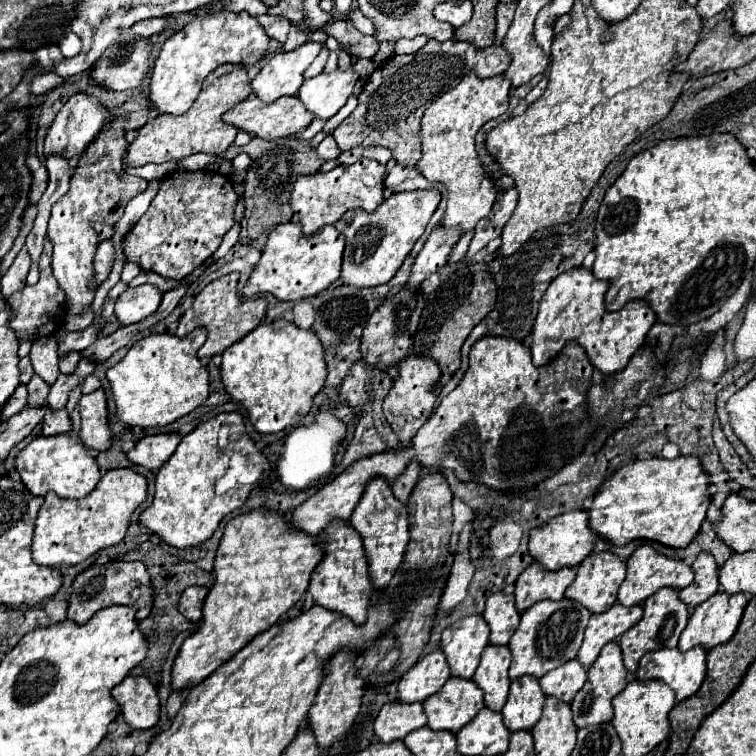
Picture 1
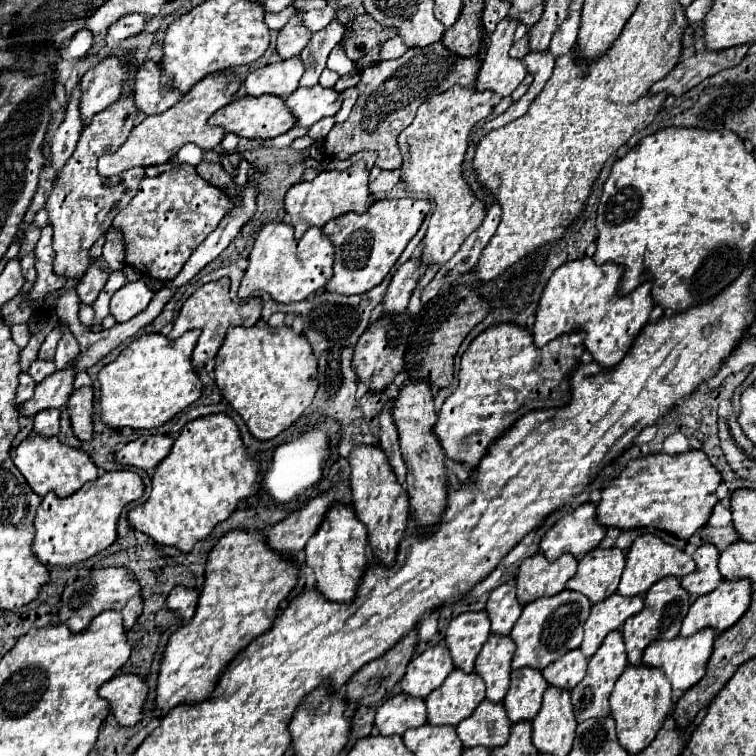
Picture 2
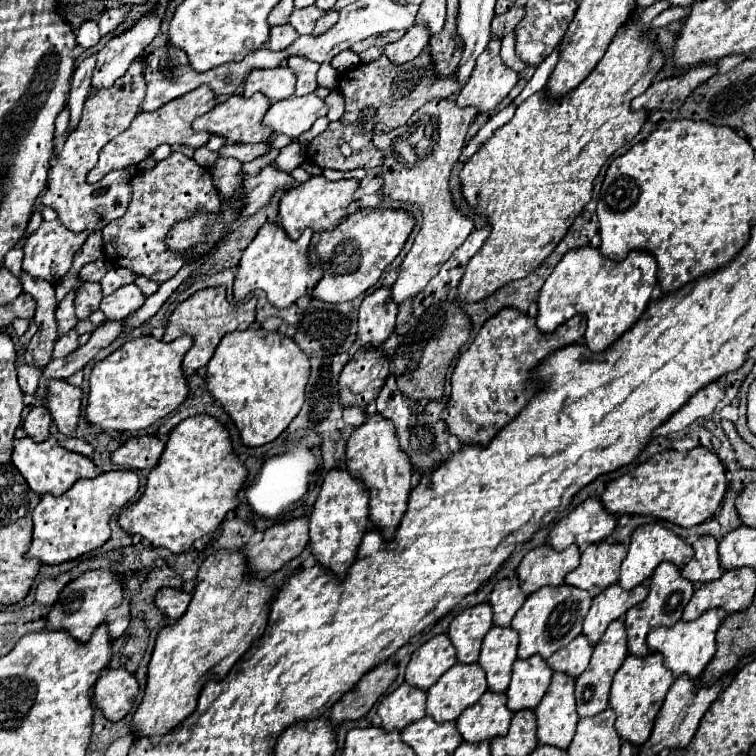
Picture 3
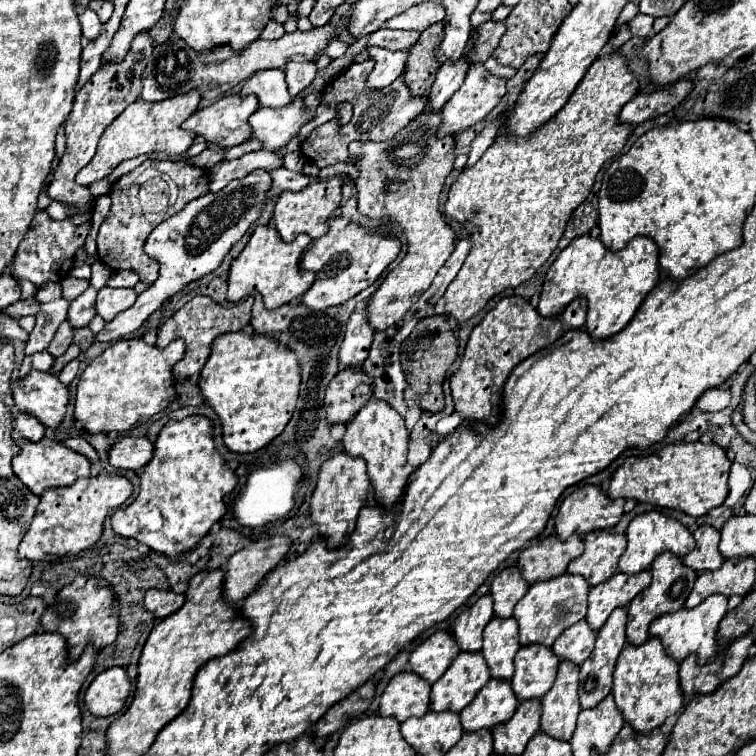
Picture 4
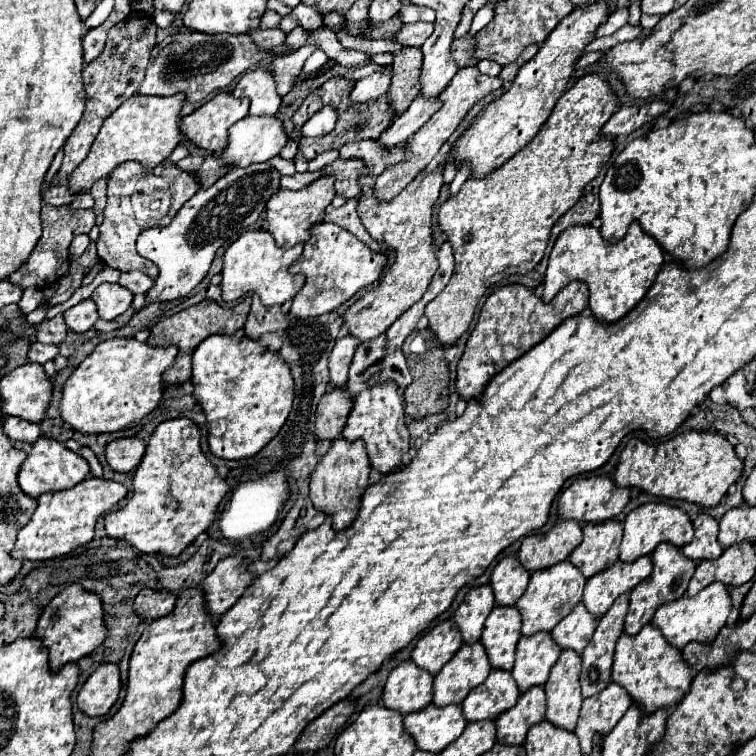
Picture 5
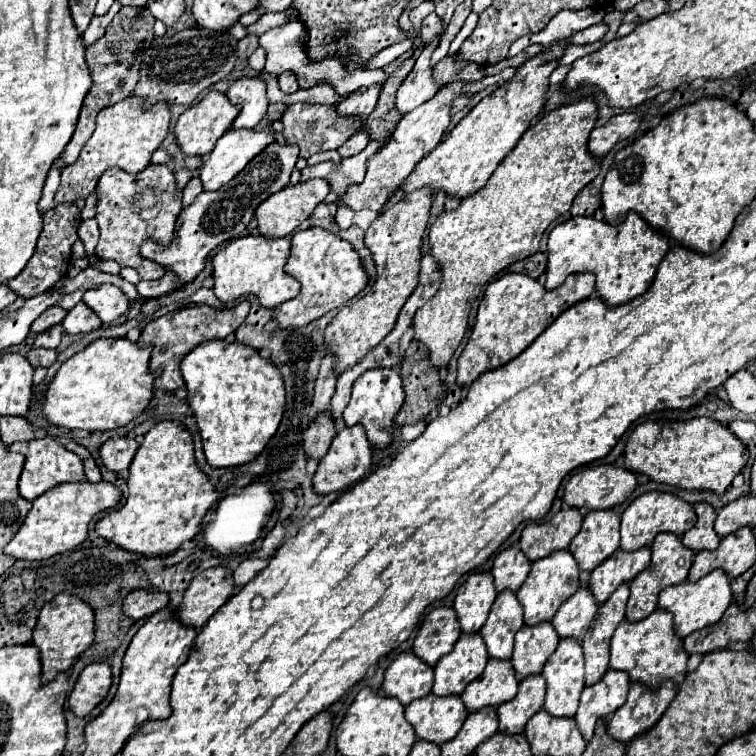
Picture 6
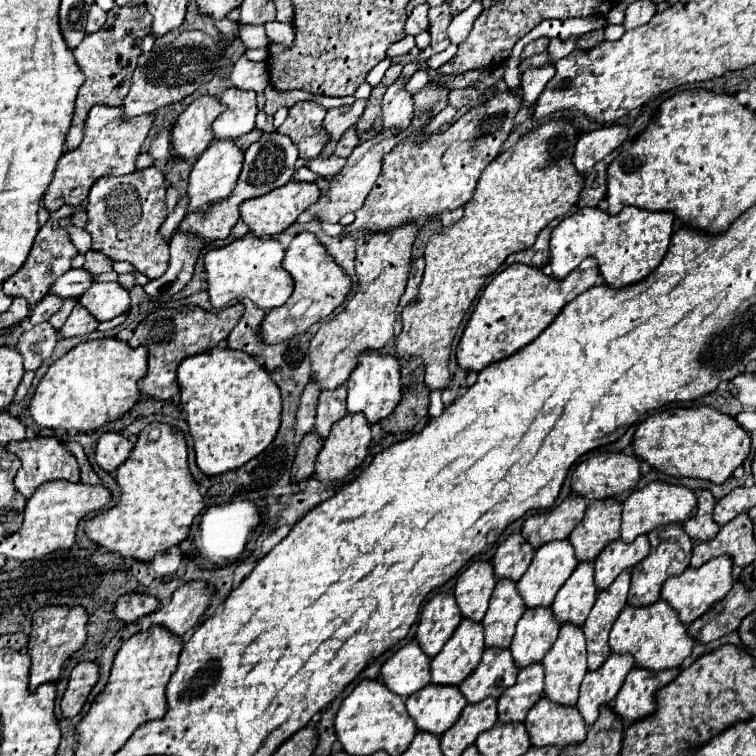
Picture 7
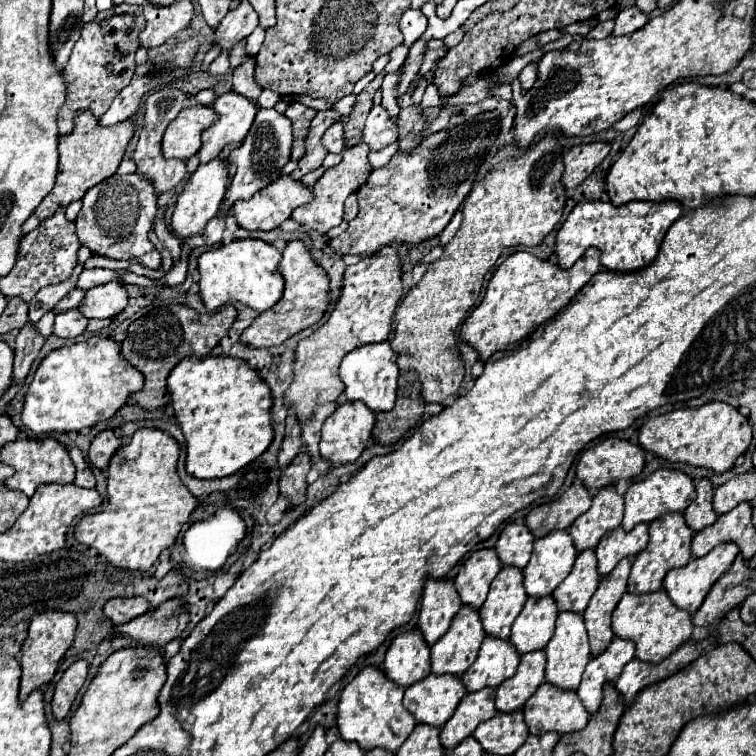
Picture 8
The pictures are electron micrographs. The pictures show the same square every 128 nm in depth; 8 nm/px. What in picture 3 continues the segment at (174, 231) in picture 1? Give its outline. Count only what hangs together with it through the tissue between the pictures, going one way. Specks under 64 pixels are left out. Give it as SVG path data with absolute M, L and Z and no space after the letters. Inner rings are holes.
M172 152L170 158L158 162L150 170L138 172L130 180L132 200L126 214L102 228L104 254L112 266L128 268L134 274L146 276L158 284L170 280L184 266L186 256L176 256L164 246L166 232L176 220L188 218L188 214L198 208L208 212L220 210L220 194L214 190L212 174L208 168L202 168L198 164L178 164L182 158L188 156Z

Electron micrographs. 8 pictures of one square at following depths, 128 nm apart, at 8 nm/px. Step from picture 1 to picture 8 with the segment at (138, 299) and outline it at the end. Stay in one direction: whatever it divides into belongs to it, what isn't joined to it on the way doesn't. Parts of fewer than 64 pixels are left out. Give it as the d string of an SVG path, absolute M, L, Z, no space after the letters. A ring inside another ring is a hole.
M112 282L90 288L78 310L86 318L114 318L126 308L126 304L128 304L128 294L124 284Z

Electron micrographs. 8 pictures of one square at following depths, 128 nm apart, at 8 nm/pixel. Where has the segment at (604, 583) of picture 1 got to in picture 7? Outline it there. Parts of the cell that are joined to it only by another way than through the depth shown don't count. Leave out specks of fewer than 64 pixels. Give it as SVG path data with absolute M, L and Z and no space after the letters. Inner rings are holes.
M614 498L592 500L586 508L582 522L572 530L570 542L576 550L576 558L594 560L602 548L620 536L622 504Z

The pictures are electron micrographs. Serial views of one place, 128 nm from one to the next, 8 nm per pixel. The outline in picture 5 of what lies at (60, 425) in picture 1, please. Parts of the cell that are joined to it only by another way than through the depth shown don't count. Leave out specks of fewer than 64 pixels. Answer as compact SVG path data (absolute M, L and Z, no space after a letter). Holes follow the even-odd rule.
M6 416L4 434L14 442L36 442L40 436L40 428L38 428L38 424L32 424L28 420Z

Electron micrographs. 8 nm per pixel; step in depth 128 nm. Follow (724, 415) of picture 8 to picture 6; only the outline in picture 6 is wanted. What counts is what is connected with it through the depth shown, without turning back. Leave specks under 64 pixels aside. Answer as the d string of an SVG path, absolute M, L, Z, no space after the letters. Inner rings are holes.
M708 416L690 420L648 420L632 430L624 458L628 470L644 472L656 482L722 494L746 466L748 448L726 424L718 424Z

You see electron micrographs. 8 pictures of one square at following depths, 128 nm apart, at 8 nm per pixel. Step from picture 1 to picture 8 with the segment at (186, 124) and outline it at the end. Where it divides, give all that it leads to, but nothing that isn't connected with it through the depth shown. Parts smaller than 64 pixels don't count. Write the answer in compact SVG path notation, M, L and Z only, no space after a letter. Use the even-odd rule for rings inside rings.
M84 110L74 116L74 130L66 136L60 136L58 148L60 148L60 166L56 176L54 190L40 202L40 206L34 210L38 220L50 218L58 208L68 206L74 200L82 200L86 190L102 182L104 178L112 176L124 156L126 144L130 136L134 134L134 124L130 120L118 122L114 126L98 126L96 118Z

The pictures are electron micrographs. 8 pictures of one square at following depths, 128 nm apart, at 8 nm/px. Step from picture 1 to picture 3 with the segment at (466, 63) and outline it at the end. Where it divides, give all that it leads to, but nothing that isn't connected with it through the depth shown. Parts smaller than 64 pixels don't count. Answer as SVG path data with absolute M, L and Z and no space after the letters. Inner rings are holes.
M426 50L418 58L410 60L404 68L396 68L386 56L380 56L378 60L368 64L360 64L348 70L336 86L336 90L344 96L346 104L342 118L338 122L330 122L328 128L306 146L306 160L314 162L320 168L334 168L334 170L376 168L382 164L382 156L372 144L374 134L386 134L406 124L408 118L426 102L434 98L448 98L450 94L460 92L460 88L462 84L456 84L452 78L446 80L434 78L432 62ZM338 140L344 140L352 148L352 156L348 158L342 156L342 152L338 150Z

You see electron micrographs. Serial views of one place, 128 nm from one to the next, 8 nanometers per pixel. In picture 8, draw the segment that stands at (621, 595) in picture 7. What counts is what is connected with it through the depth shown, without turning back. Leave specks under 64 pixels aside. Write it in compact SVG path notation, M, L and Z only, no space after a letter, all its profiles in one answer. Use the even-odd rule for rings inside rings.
M622 558L616 568L600 580L598 590L590 598L588 608L584 610L584 622L590 638L590 648L592 656L604 652L608 648L610 640L614 638L612 626L610 626L610 616L620 602L622 594L626 592L626 580L630 574L632 558Z

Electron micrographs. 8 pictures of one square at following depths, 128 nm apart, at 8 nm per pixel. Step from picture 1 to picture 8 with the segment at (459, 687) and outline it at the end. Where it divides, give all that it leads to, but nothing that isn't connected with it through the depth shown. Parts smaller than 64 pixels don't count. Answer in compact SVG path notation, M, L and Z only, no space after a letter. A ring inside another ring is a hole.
M462 606L454 616L448 632L432 646L432 672L462 676L476 660L476 652L484 640L480 616L472 606Z

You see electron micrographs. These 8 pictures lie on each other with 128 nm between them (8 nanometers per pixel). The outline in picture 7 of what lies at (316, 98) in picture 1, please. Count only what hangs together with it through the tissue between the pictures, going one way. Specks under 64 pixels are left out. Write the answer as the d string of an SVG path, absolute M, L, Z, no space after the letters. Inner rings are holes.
M216 140L212 142L206 152L196 160L192 172L190 172L190 180L188 180L188 214L190 212L198 212L202 210L204 206L210 206L214 202L220 202L224 200L232 188L236 186L238 182L238 176L240 176L240 168L242 168L242 158L244 152L232 142L232 140Z

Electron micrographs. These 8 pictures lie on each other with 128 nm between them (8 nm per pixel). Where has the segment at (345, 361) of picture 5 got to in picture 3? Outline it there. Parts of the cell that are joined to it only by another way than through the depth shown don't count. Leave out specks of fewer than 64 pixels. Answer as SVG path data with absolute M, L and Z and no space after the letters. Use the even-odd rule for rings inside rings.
M378 288L366 296L358 312L358 344L364 350L378 348L396 326L398 306L390 302L390 290Z

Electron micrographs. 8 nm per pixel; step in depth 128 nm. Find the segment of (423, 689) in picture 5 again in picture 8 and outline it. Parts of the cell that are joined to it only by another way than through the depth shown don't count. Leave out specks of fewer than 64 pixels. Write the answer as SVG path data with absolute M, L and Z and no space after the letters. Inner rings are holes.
M418 628L394 636L382 670L404 688L430 674L430 646Z

